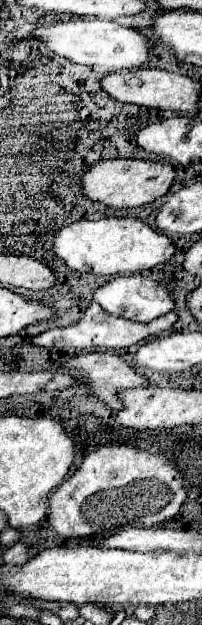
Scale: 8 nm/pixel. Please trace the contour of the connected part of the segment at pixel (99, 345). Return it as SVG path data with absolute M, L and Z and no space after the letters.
M92 303L84 317L72 325L72 327L56 327L56 329L48 329L46 333L34 337L34 345L40 347L56 347L56 349L64 349L64 351L72 351L72 353L90 353L90 351L116 351L116 349L126 349L132 347L152 335L160 335L162 331L170 331L174 327L174 323L178 321L178 313L172 311L168 315L162 315L150 323L138 323L138 321L130 321L130 319L122 319L122 317L114 317L110 313L106 313L98 303Z

